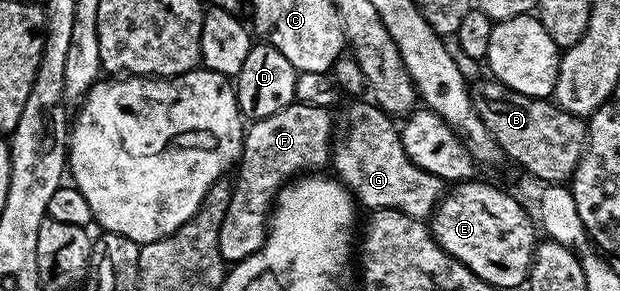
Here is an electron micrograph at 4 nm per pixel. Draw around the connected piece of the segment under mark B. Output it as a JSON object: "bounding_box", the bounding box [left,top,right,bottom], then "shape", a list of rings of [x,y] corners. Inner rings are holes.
{"bounding_box":[471,78,588,185],"shape":[[[495,78],[484,79],[477,79],[471,85],[472,105],[476,108],[476,113],[482,118],[486,130],[490,130],[490,134],[499,146],[501,153],[507,159],[509,156],[514,163],[521,164],[530,175],[544,180],[540,182],[545,185],[564,184],[571,181],[572,172],[578,166],[584,148],[588,145],[587,123],[581,117],[562,110],[551,99],[536,100],[532,96],[518,94],[518,90],[510,90],[510,86],[501,84]]]}

